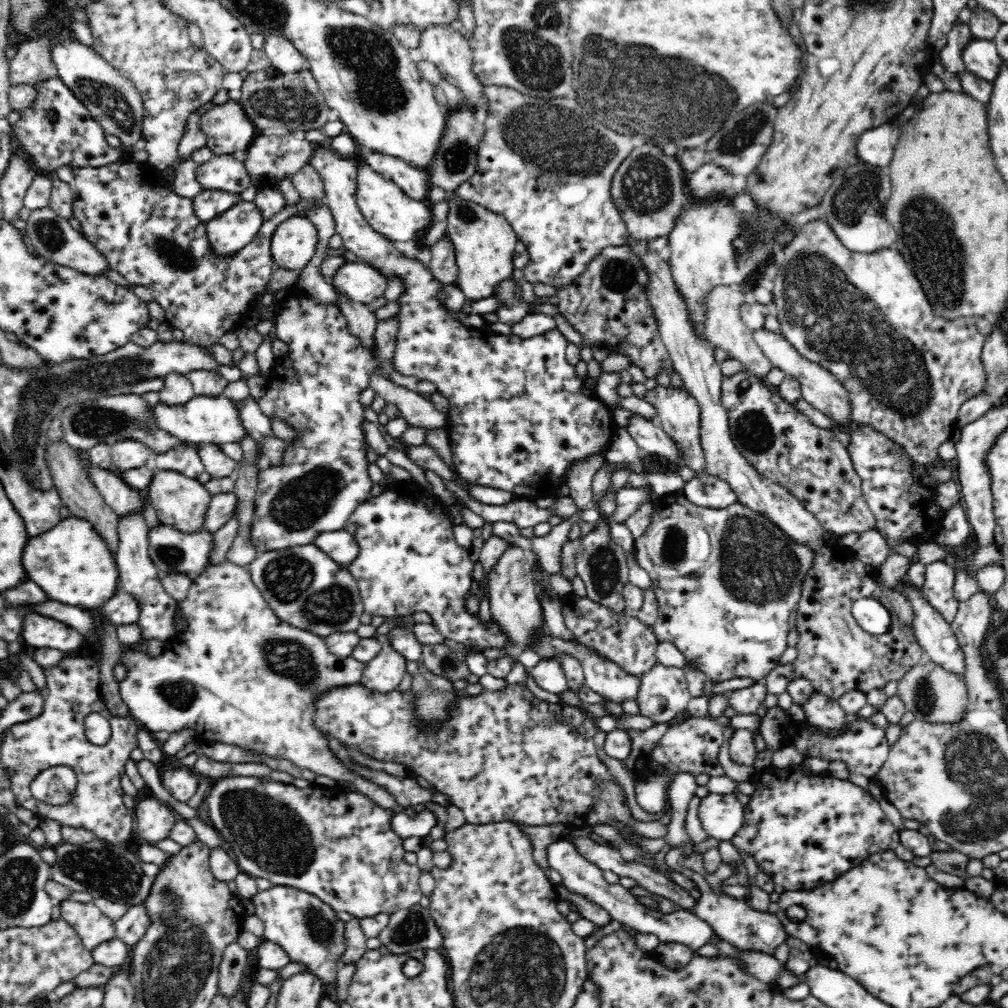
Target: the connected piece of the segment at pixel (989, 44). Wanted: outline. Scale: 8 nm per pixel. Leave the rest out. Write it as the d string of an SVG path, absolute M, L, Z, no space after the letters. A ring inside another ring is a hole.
M976 37L964 47L963 61L968 71L991 83L996 78L1000 65L1004 63L993 40L980 40Z

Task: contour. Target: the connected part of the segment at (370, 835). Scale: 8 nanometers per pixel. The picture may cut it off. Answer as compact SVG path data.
M235 776L216 780L210 790L210 794L204 799L206 799L206 804L208 804L209 819L212 821L212 827L220 835L225 846L238 863L238 868L240 868L242 873L255 878L266 878L273 885L291 886L295 889L314 894L322 902L330 905L336 912L349 912L353 917L356 916L360 919L366 918L366 916L376 916L376 914L382 914L382 912L391 915L396 910L413 907L423 897L419 885L420 867L417 864L410 865L404 861L402 856L406 854L407 850L404 849L402 844L403 838L398 837L394 833L391 824L393 815L396 813L393 810L380 807L370 797L356 790L343 791L337 787L332 789L322 785L298 788L292 783L277 782L269 777L262 779L255 776Z

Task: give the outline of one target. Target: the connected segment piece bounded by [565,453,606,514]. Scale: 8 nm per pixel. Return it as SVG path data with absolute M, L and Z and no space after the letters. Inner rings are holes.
M602 453L587 456L587 459L575 462L566 473L565 485L570 489L569 495L576 502L578 514L594 508L592 505L592 482L598 469L605 462Z

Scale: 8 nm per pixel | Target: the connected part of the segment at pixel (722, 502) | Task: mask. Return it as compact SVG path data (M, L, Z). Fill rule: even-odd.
M696 475L692 480L685 482L681 491L690 502L704 507L721 509L738 502L736 493L728 482L713 475Z

